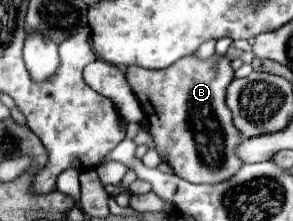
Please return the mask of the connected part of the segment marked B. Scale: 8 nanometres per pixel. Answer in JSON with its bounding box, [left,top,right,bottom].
[127,55,243,183]

